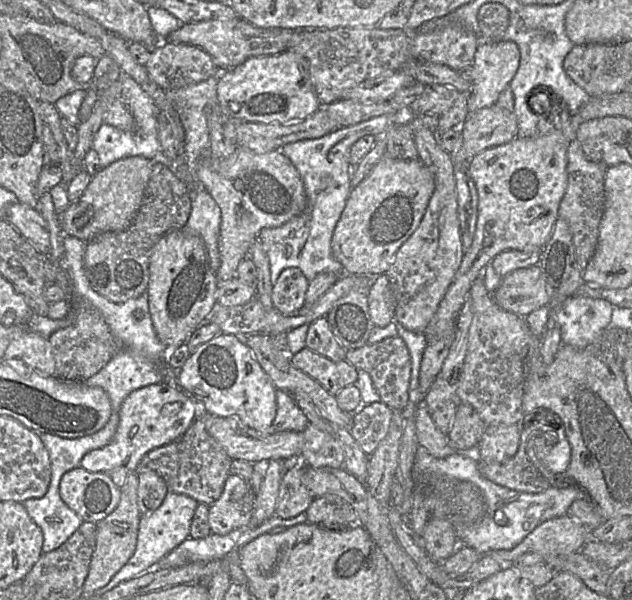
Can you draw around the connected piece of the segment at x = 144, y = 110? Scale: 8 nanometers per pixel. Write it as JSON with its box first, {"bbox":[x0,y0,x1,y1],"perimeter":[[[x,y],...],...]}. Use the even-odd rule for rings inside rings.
{"bbox":[92,71,169,168],"perimeter":[[[121,71],[120,99],[127,106],[134,117],[134,130],[124,131],[114,126],[102,123],[94,136],[92,149],[98,154],[100,168],[106,168],[111,163],[130,156],[142,156],[149,160],[162,163],[169,167],[169,160],[164,156],[158,139],[158,108],[153,98],[130,76]]]}

